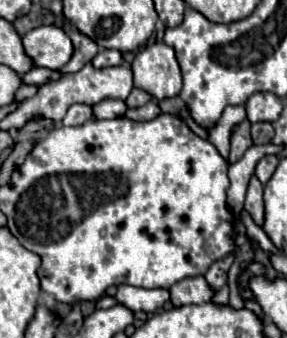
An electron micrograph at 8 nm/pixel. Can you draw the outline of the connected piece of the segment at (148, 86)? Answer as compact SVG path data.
M148 44L142 48L132 64L134 86L148 92L154 100L174 98L182 90L182 74L170 46Z

